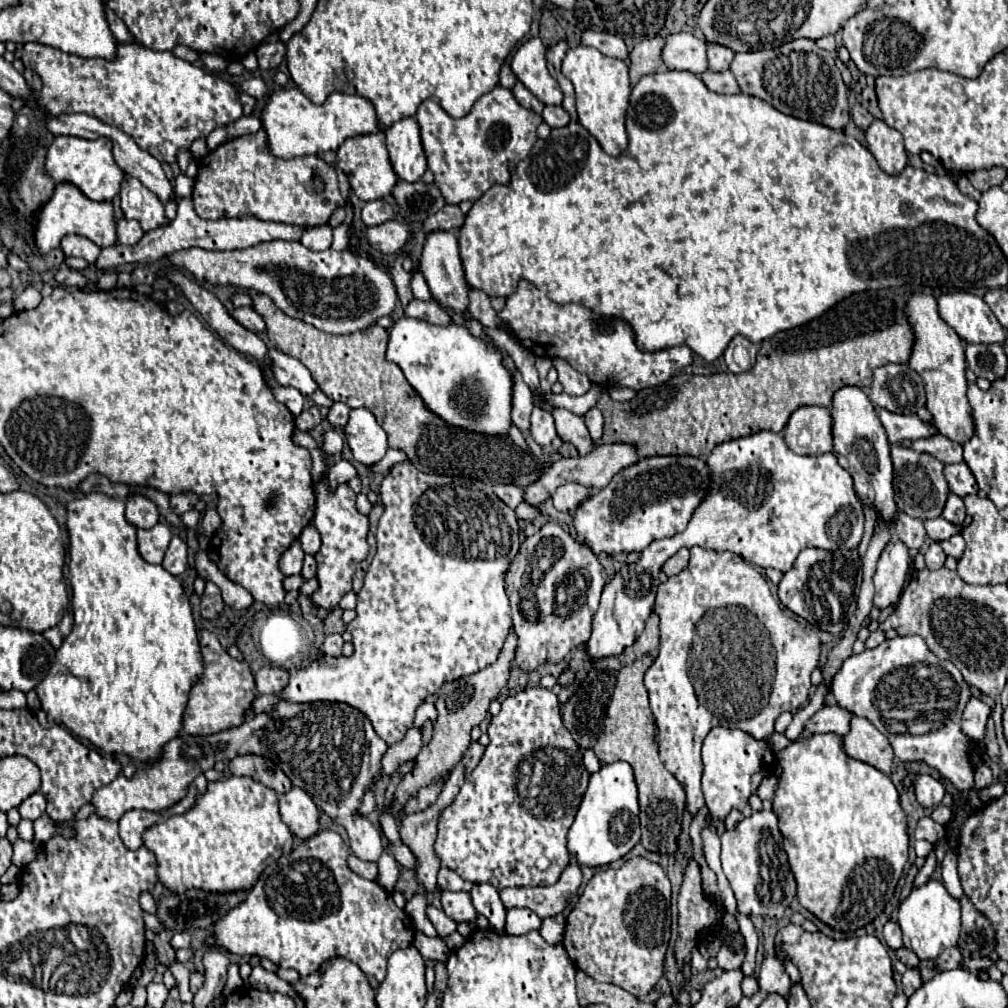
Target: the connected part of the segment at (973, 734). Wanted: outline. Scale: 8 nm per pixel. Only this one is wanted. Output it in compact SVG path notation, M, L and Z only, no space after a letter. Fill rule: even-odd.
M971 698L965 706L965 712L963 712L963 722L961 722L963 732L971 740L983 740L985 738L985 726L987 726L987 720L991 714L993 714L993 708L989 708L979 698Z

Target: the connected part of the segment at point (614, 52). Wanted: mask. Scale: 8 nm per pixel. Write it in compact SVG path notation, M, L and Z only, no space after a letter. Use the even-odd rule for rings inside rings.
M585 30L583 36L581 36L581 44L583 44L583 46L593 46L593 48L597 48L597 50L603 52L605 56L613 56L613 58L621 58L621 60L627 60L627 56L629 56L623 38L613 36L613 34L609 34L609 32Z

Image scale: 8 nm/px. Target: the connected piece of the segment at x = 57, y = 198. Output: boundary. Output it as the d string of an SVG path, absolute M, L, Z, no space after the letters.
M59 184L55 186L55 192L51 200L41 208L37 230L35 230L35 248L39 254L47 254L53 248L59 248L59 242L67 234L79 234L85 238L91 238L99 248L113 246L115 244L115 214L111 202L93 202L87 196L83 196L75 186L71 184Z

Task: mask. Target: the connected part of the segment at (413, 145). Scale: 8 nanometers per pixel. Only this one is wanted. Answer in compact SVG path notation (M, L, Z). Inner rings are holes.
M415 118L395 122L387 132L387 150L395 174L405 182L417 182L427 170L427 158L421 144L419 124Z

